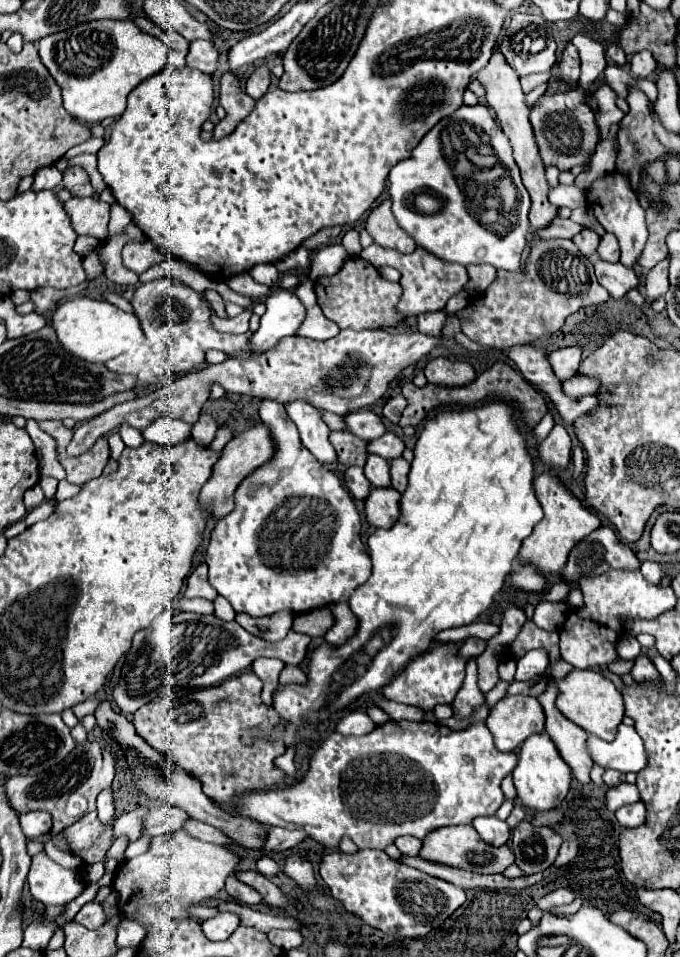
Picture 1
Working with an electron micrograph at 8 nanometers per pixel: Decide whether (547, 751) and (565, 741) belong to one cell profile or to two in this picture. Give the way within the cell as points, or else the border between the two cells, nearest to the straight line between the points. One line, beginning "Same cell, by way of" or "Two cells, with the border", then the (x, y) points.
Two cells, with the border (545, 732), (550, 735), (556, 747), (558, 747), (562, 759), (570, 766), (574, 781)

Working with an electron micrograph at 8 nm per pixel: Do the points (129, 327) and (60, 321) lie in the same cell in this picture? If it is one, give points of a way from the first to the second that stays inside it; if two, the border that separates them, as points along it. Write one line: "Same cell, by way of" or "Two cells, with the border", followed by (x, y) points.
Same cell, by way of (94, 342)

